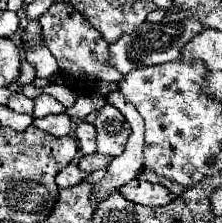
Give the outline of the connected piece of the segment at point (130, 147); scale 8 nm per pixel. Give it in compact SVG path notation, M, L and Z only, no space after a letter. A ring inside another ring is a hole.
M120 91L110 93L108 95L108 103L114 105L126 117L132 133L130 133L130 137L126 141L124 153L112 159L112 163L108 165L106 177L100 179L94 185L94 189L90 193L90 201L92 203L100 203L110 193L116 193L122 185L132 181L136 177L138 169L142 167L142 143L144 143L144 123L142 123L142 117L138 115L136 107L124 99L124 95Z

